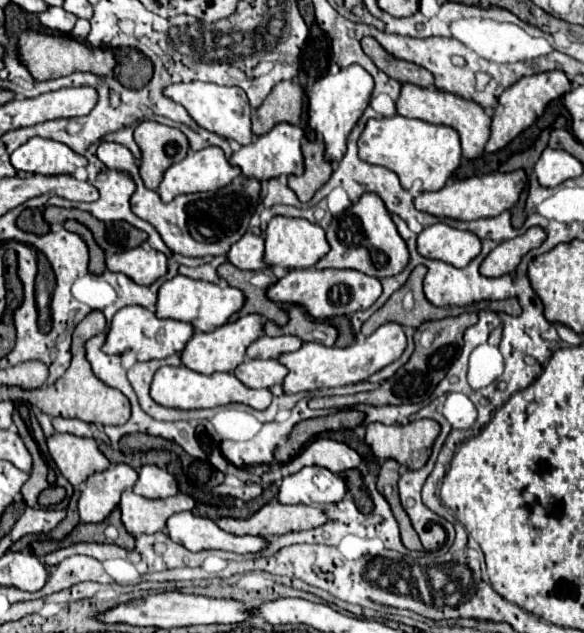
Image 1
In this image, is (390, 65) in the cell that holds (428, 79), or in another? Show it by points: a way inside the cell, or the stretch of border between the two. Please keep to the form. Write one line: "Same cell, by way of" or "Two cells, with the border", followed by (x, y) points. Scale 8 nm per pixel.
Same cell, by way of (409, 75)

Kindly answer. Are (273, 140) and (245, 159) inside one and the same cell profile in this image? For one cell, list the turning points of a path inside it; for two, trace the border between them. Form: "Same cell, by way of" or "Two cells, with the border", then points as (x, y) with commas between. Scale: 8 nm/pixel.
Same cell, by way of (259, 147)

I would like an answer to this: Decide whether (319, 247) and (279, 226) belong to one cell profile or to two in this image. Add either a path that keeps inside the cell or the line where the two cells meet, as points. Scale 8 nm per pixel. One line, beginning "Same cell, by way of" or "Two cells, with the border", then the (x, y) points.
Same cell, by way of (281, 233)

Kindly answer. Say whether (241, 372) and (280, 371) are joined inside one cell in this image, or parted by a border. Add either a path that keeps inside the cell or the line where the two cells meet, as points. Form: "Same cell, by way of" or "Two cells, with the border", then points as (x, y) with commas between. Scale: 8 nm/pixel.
Same cell, by way of (260, 372)

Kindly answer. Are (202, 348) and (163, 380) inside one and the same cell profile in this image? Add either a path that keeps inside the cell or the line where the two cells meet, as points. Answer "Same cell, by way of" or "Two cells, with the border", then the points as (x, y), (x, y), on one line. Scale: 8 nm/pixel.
Two cells, with the border (181, 364), (192, 371), (197, 371), (204, 375), (213, 375), (217, 372), (234, 372)

